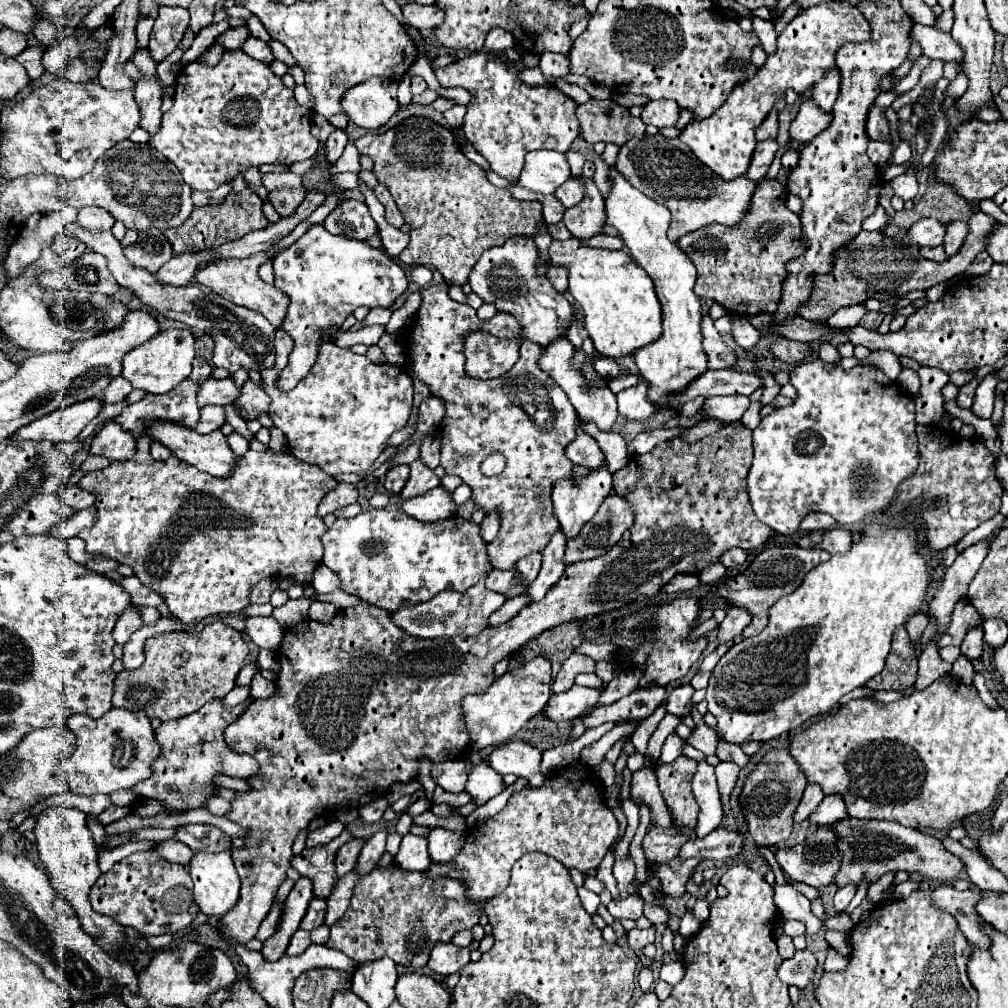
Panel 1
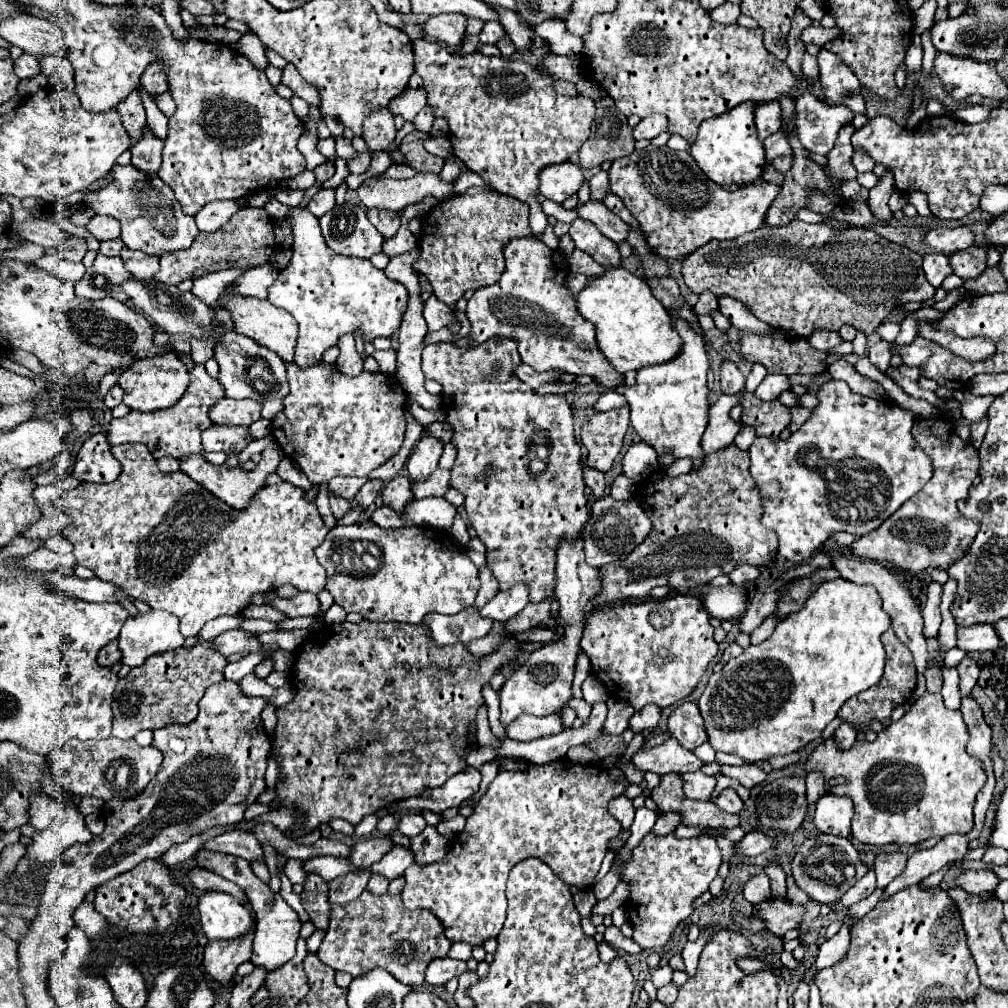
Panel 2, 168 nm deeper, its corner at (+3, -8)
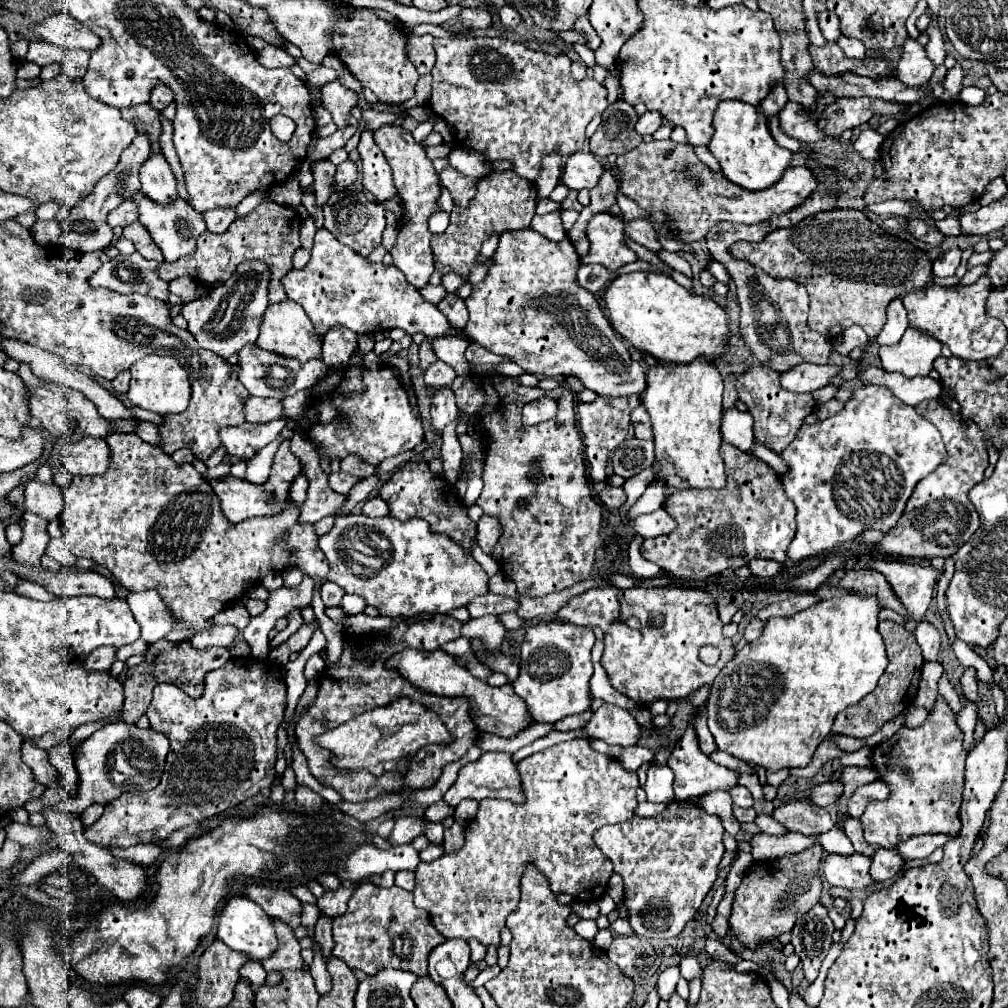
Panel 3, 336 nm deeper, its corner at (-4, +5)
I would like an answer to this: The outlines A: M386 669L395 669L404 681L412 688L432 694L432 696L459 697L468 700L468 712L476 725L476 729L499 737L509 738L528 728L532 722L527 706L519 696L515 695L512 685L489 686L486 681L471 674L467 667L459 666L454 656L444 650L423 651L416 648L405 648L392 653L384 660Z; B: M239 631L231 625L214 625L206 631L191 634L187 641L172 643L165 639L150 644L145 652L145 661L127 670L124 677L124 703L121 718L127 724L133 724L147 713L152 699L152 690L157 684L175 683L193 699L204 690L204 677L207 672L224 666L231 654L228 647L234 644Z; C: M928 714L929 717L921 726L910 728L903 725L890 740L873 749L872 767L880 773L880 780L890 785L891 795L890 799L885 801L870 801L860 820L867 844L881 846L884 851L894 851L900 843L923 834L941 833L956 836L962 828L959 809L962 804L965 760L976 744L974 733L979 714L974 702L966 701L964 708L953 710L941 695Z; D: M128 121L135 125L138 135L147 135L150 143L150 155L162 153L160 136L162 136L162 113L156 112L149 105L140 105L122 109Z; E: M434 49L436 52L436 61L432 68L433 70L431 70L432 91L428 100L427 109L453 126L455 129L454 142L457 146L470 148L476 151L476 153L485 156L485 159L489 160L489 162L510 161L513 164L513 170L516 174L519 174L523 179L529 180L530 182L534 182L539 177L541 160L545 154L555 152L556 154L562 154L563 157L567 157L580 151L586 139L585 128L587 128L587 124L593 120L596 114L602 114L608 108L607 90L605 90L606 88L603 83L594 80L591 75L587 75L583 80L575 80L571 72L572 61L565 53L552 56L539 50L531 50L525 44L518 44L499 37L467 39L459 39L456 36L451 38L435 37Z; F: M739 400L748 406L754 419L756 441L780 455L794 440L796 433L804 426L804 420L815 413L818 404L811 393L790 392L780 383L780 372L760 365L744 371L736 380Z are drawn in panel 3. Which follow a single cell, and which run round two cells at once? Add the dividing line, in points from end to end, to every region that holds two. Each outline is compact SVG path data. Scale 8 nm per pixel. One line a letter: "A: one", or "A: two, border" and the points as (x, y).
A: one
B: two, border (185, 641), (196, 648), (210, 646), (224, 646), (227, 648)
C: two, border (955, 710), (954, 722), (961, 733), (962, 746), (968, 752)
D: one
E: one
F: one

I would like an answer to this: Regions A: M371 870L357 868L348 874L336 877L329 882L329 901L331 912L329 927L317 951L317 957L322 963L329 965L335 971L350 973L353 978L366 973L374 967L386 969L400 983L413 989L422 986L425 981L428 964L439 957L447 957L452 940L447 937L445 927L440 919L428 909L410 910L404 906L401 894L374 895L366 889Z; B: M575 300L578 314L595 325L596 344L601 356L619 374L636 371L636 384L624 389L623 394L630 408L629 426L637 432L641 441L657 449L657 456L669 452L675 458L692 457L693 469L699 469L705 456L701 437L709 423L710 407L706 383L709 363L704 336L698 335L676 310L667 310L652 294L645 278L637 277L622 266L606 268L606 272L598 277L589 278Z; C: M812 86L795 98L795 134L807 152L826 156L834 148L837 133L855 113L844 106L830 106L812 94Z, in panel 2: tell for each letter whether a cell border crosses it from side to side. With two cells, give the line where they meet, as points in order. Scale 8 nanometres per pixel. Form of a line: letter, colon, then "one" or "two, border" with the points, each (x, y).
A: two, border (365, 888), (356, 898), (349, 902), (331, 904)
B: two, border (668, 310), (672, 327), (680, 338), (679, 350), (668, 360), (647, 364), (636, 371)
C: one

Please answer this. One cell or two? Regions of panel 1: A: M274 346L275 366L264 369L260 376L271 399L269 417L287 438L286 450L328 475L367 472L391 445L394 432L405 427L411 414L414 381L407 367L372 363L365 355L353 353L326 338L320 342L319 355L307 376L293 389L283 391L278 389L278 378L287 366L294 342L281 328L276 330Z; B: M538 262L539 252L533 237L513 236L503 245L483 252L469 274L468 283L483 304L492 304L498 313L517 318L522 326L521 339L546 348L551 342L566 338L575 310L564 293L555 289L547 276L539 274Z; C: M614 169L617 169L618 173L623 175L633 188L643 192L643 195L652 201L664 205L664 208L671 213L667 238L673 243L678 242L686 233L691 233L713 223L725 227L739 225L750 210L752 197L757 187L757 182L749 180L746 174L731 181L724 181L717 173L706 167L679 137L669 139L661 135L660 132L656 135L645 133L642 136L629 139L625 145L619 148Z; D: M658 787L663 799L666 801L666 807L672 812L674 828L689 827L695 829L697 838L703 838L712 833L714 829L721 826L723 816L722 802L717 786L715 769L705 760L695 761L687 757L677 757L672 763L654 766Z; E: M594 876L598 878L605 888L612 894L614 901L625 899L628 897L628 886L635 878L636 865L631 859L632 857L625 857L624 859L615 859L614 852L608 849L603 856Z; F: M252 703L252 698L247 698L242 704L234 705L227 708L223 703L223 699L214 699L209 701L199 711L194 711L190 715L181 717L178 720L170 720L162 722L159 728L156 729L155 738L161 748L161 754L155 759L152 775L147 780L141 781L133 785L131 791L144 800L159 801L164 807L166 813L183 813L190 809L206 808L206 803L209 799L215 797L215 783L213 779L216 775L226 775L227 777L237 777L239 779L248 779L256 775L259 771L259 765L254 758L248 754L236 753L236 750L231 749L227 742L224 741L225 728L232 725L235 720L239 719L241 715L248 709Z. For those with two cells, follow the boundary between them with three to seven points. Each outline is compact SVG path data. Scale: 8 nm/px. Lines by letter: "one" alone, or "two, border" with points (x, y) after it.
A: one
B: one
C: one
D: two, border (697, 761), (695, 772), (690, 780), (693, 799), (698, 807), (694, 828)
E: two, border (615, 859), (611, 872), (621, 898)
F: one

